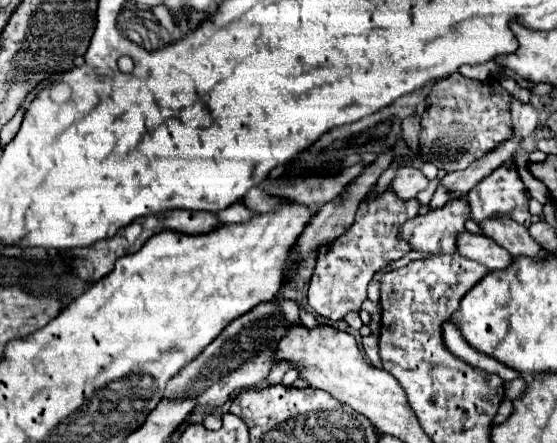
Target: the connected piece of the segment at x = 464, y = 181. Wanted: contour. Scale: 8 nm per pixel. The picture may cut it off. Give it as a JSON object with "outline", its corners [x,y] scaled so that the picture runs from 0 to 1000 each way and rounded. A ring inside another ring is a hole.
{"outline":[[[919,307],[919,316],[912,316],[912,325],[905,325],[905,334],[894,334],[890,343],[869,352],[869,361],[855,361],[847,366],[837,384],[826,388],[804,388],[794,402],[794,420],[811,438],[811,451],[833,447],[869,397],[876,397],[876,388],[887,388],[898,370],[905,370],[905,361],[916,361],[930,334],[937,316],[926,316],[926,307]]]}

